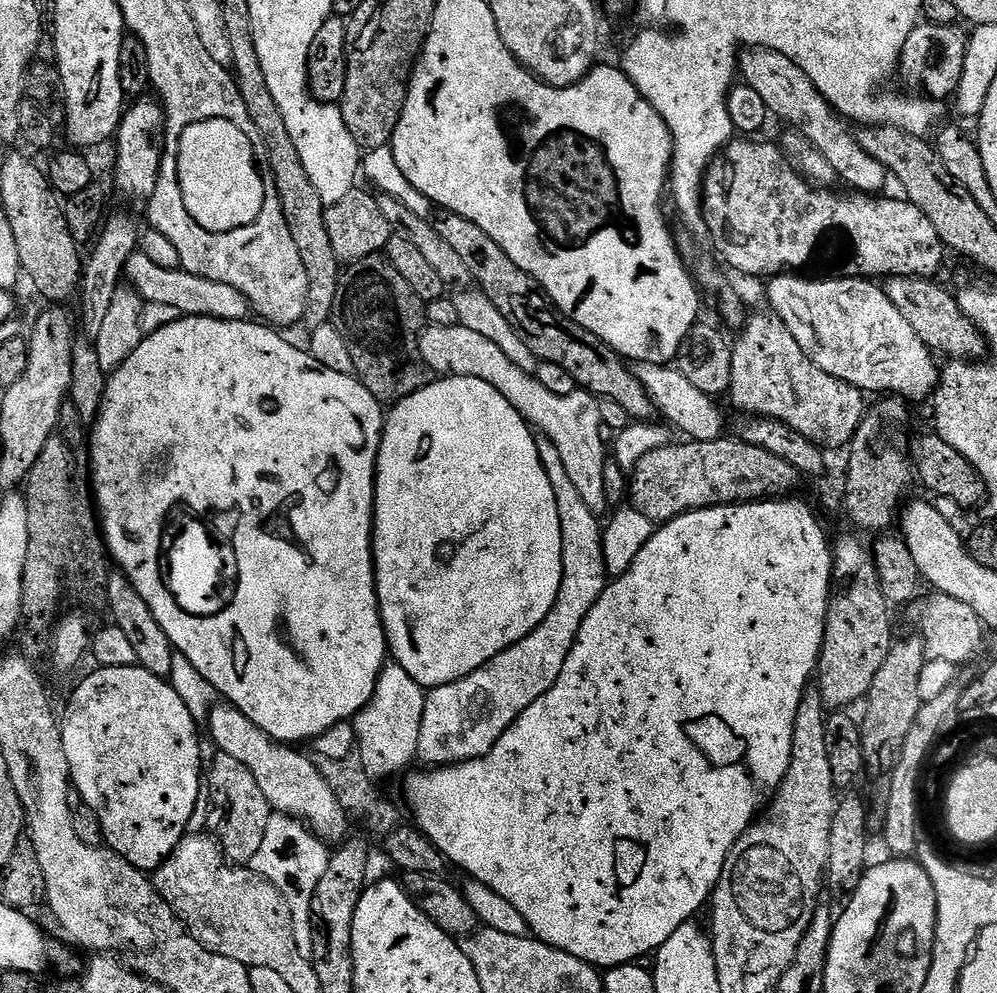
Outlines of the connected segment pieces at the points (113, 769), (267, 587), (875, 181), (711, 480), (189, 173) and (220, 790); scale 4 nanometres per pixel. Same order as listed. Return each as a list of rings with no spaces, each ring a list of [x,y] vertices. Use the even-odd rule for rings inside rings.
[[[139,666],[131,668],[101,668],[97,667],[76,689],[72,692],[72,701],[68,704],[64,716],[62,712],[62,742],[66,750],[66,762],[70,766],[72,787],[77,788],[86,802],[90,802],[90,810],[98,814],[98,822],[102,822],[104,839],[107,847],[130,862],[141,872],[151,874],[178,846],[178,842],[186,835],[187,823],[194,813],[195,803],[198,800],[199,784],[202,781],[202,768],[200,772],[200,736],[196,733],[198,721],[186,710],[186,702],[178,698],[178,690],[172,688],[165,677],[150,674]]]
[[[181,316],[180,319],[162,326],[156,332],[145,335],[144,340],[122,362],[122,366],[115,368],[108,376],[108,385],[104,401],[100,407],[100,413],[96,416],[95,424],[90,428],[90,448],[92,444],[92,476],[90,472],[90,488],[94,493],[94,504],[98,509],[98,520],[102,525],[102,539],[106,545],[106,551],[114,561],[115,567],[128,577],[128,581],[146,598],[146,606],[158,618],[158,626],[166,630],[166,638],[170,638],[173,649],[182,653],[206,678],[206,682],[214,685],[217,693],[223,688],[228,688],[228,693],[223,696],[225,701],[231,703],[258,730],[262,730],[272,740],[279,740],[281,744],[300,746],[303,740],[315,741],[316,737],[330,730],[330,726],[343,724],[351,721],[370,702],[375,692],[376,683],[380,672],[383,671],[386,661],[389,659],[388,639],[384,633],[384,622],[380,617],[380,603],[376,593],[376,567],[372,564],[372,521],[376,510],[376,459],[380,453],[380,443],[384,437],[385,409],[380,401],[366,390],[366,386],[355,375],[347,376],[338,374],[338,370],[326,370],[311,356],[303,347],[295,348],[288,340],[283,340],[281,333],[275,327],[264,322],[247,320],[219,320],[218,318],[206,318],[205,316]]]
[[[748,48],[741,51],[738,57],[738,72],[743,83],[754,86],[754,90],[758,90],[758,95],[766,101],[769,113],[775,119],[777,116],[778,119],[785,120],[788,126],[800,132],[818,150],[822,150],[826,162],[830,162],[830,166],[834,166],[837,177],[841,181],[845,180],[852,187],[849,189],[860,194],[882,193],[883,184],[889,174],[888,169],[882,166],[882,162],[878,162],[878,158],[870,158],[870,154],[866,154],[866,150],[862,150],[862,146],[856,140],[856,132],[847,128],[849,125],[845,118],[828,103],[828,99],[817,90],[814,82],[810,82],[808,75],[793,60],[786,58],[786,54],[778,54],[769,48]]]
[[[721,438],[702,442],[693,440],[675,444],[669,442],[658,450],[650,450],[636,467],[630,472],[630,504],[638,509],[646,518],[650,518],[657,525],[663,526],[669,520],[678,518],[687,512],[713,508],[714,506],[726,506],[727,504],[750,504],[754,500],[771,500],[773,498],[784,498],[796,488],[796,483],[802,480],[801,473],[797,472],[790,462],[782,462],[770,450],[762,450],[758,446],[750,446],[738,438]]]
[[[206,119],[188,126],[179,140],[178,172],[186,210],[203,229],[211,233],[229,232],[248,226],[262,212],[264,184],[254,162],[252,140],[232,122]],[[204,200],[246,200],[246,204],[228,204],[228,212],[220,212],[212,210],[214,202],[204,204]]]
[[[220,754],[217,760],[213,762],[212,769],[207,769],[206,781],[210,784],[210,802],[212,808],[209,810],[209,824],[207,831],[211,833],[217,844],[220,845],[220,851],[231,863],[237,866],[251,865],[254,854],[258,854],[262,846],[262,838],[266,835],[266,822],[270,822],[273,810],[266,802],[266,794],[262,794],[262,789],[258,787],[258,782],[254,782],[254,774],[242,766],[242,762],[237,762],[234,758]]]

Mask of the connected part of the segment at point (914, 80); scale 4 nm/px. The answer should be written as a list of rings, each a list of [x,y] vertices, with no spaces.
[[[920,22],[906,39],[900,56],[898,80],[905,84],[907,91],[930,100],[947,101],[955,97],[961,80],[964,79],[964,61],[970,47],[969,37],[964,36],[959,23],[938,26]]]

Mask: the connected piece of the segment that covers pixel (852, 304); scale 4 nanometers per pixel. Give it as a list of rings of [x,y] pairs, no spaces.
[[[781,274],[767,281],[768,300],[772,303],[770,308],[779,320],[786,322],[786,330],[794,334],[794,342],[798,342],[804,353],[822,370],[826,370],[826,374],[854,386],[862,393],[895,394],[908,402],[924,400],[927,396],[929,399],[935,393],[942,371],[941,365],[936,365],[937,357],[918,338],[879,283],[868,278],[803,280],[800,276],[803,275]]]

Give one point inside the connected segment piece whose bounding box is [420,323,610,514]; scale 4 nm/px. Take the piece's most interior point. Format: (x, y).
(572, 424)

